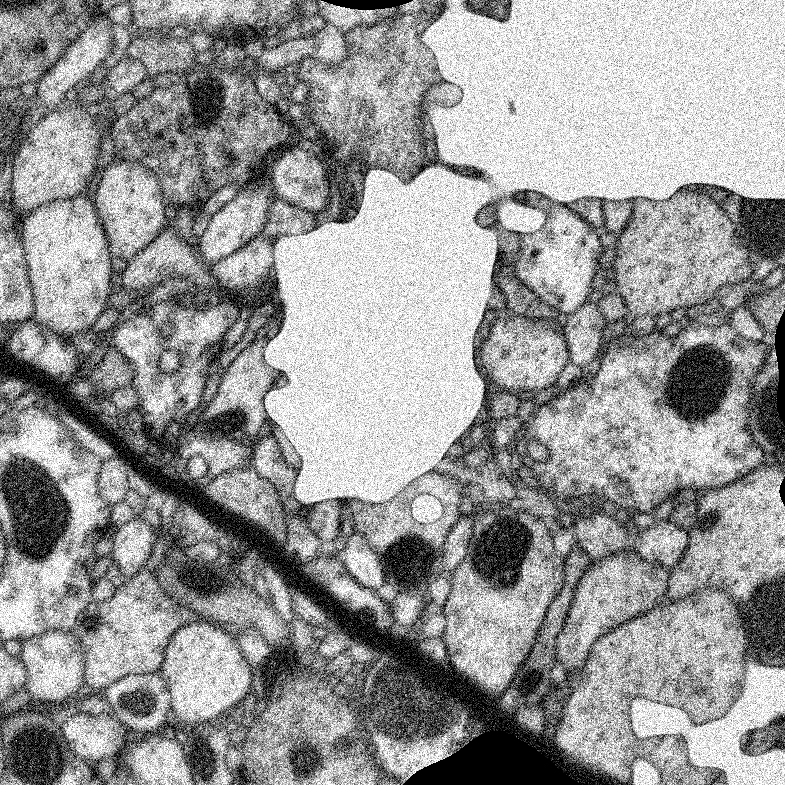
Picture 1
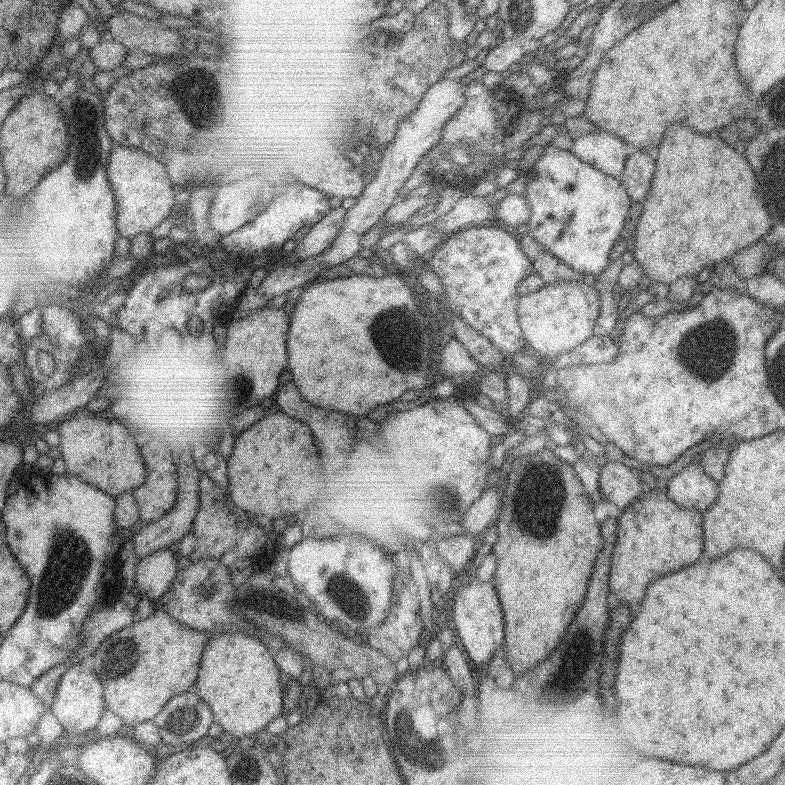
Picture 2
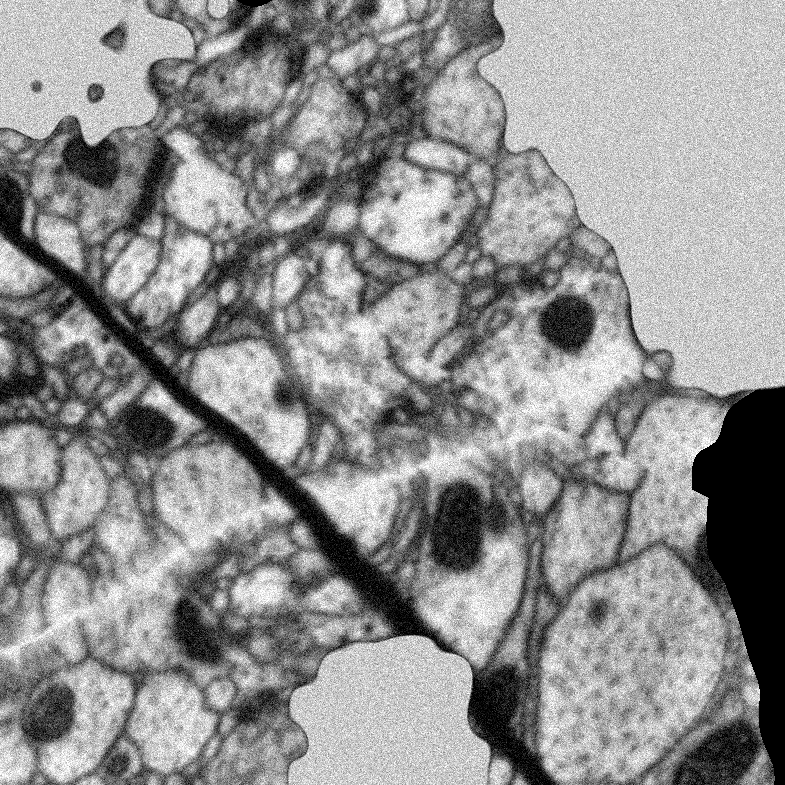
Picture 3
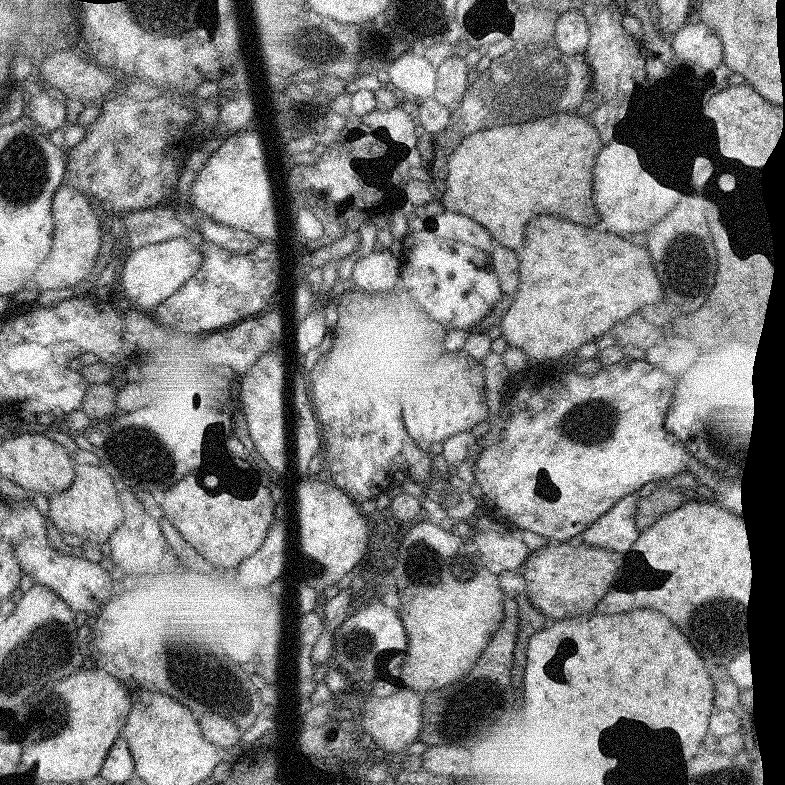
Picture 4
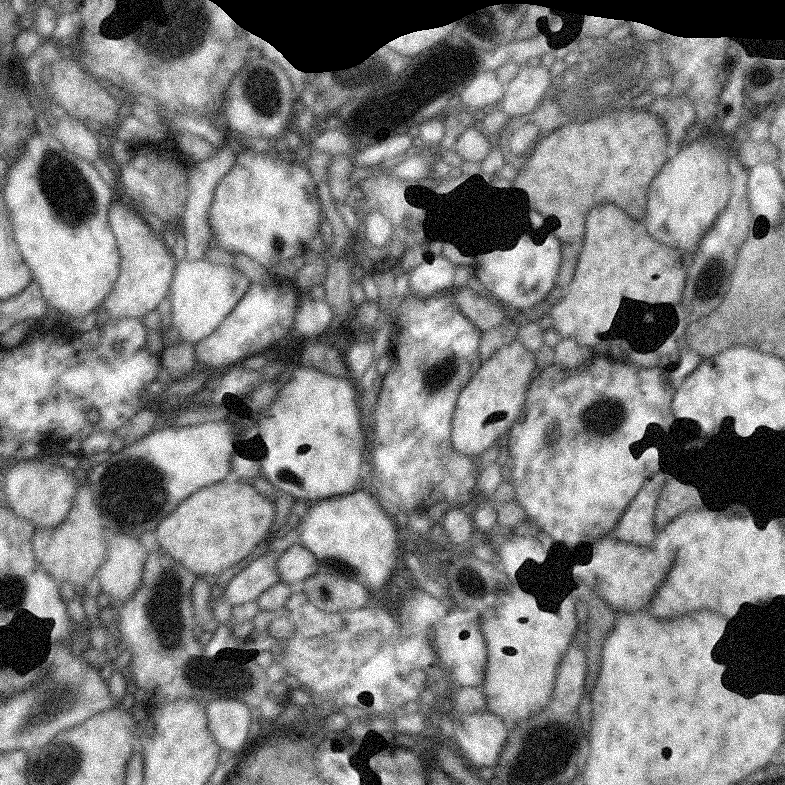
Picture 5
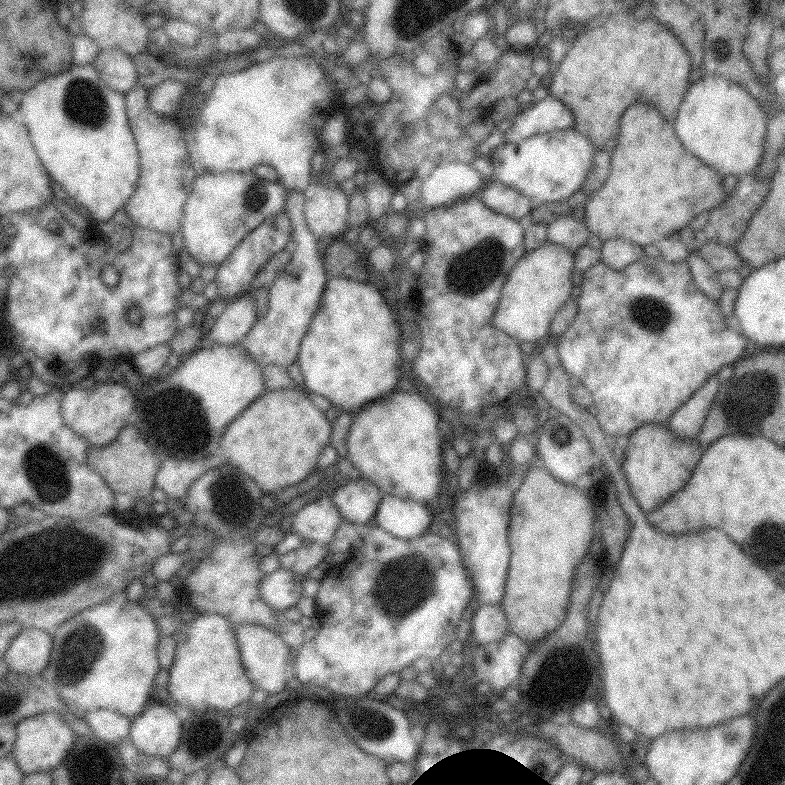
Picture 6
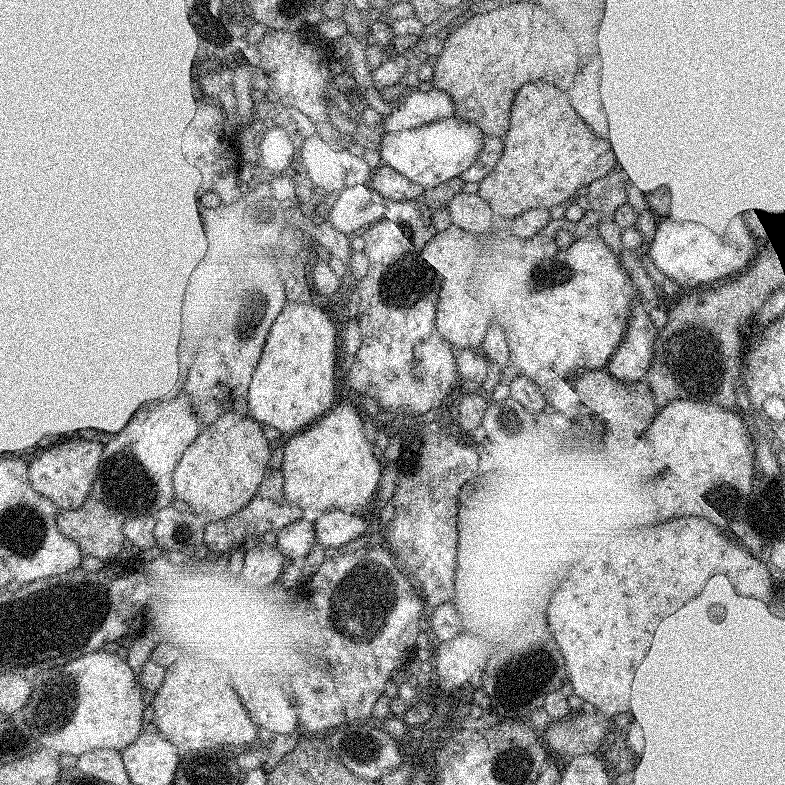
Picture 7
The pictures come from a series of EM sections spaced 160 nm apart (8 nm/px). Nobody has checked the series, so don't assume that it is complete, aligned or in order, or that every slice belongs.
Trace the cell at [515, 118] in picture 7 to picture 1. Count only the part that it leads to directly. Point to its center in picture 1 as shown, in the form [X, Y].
[677, 250]

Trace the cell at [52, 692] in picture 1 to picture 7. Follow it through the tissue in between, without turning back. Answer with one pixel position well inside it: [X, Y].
[6, 695]

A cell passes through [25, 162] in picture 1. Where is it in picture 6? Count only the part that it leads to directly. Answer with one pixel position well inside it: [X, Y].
[3, 172]

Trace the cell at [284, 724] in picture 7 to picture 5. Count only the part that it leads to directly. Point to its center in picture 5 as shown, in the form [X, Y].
[230, 724]

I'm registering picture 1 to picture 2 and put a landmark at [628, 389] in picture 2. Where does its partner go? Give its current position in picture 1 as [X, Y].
[598, 427]

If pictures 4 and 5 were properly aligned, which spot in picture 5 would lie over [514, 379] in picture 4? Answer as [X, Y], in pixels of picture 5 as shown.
[568, 368]

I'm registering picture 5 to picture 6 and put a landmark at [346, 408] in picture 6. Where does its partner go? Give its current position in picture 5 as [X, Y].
[291, 498]

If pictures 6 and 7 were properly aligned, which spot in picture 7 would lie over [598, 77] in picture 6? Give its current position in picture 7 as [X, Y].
[491, 65]

